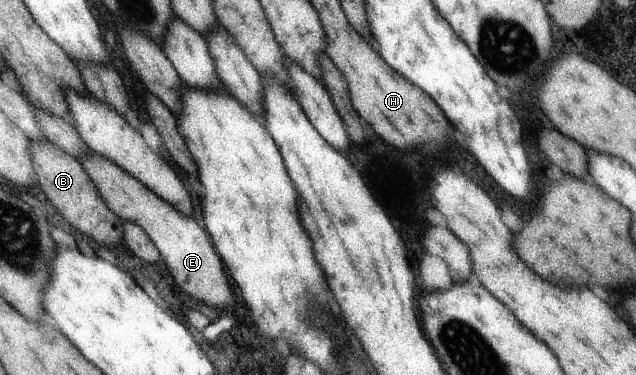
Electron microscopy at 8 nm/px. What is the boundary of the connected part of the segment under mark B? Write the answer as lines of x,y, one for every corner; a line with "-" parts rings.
50,139
30,141
31,159
34,163
37,187
51,200
59,217
65,218
70,225
88,235
97,243
111,249
122,240
123,220
115,215
98,196
97,188
88,178
89,174
72,155
57,147

